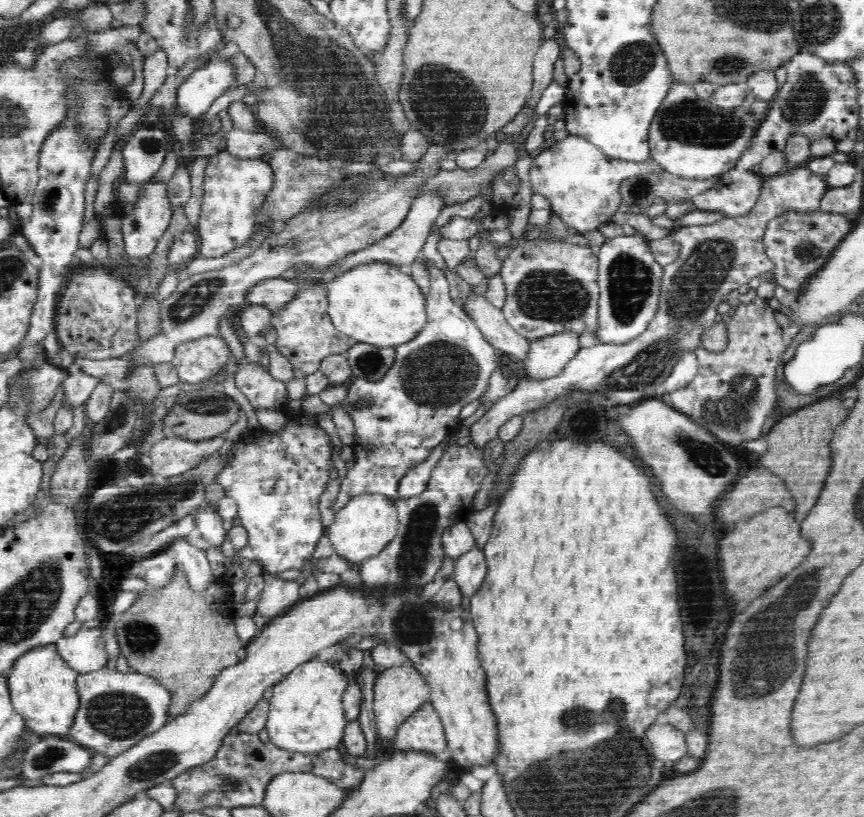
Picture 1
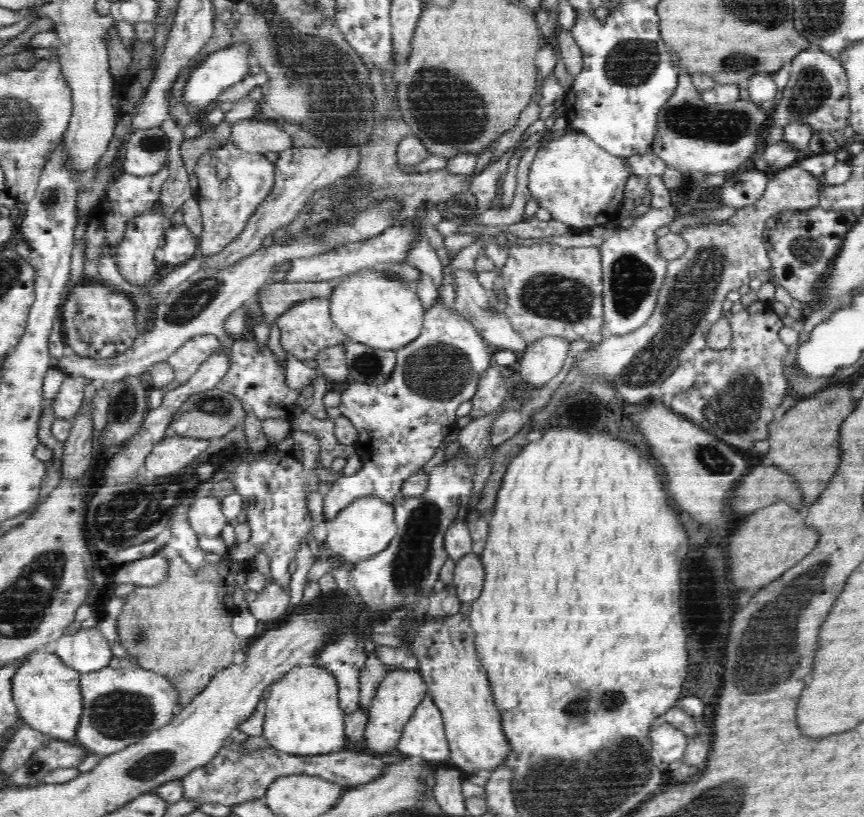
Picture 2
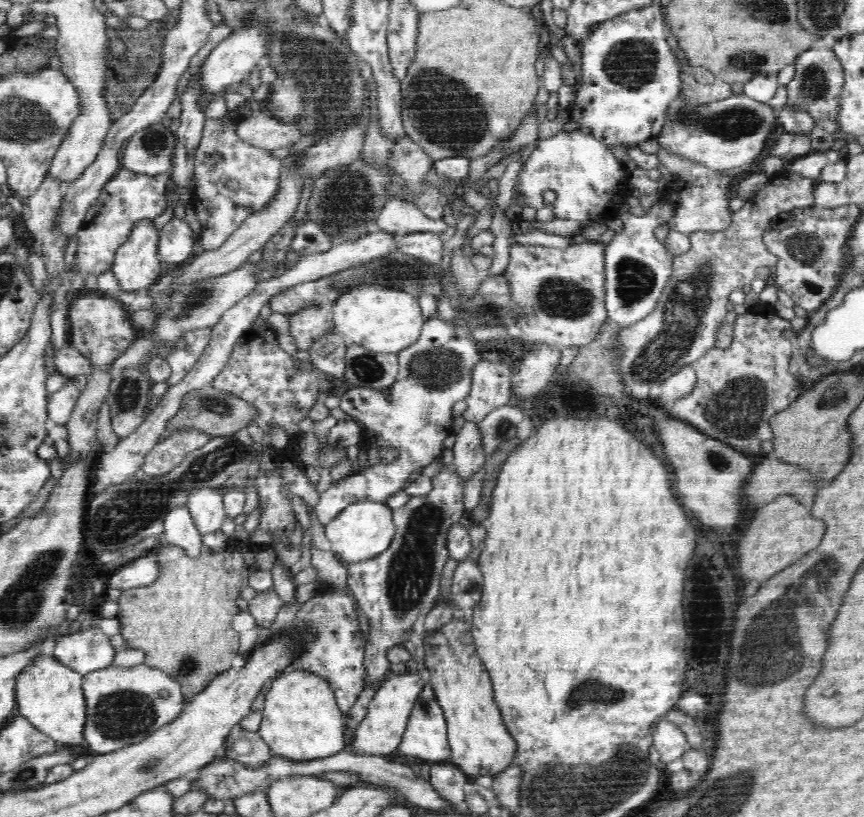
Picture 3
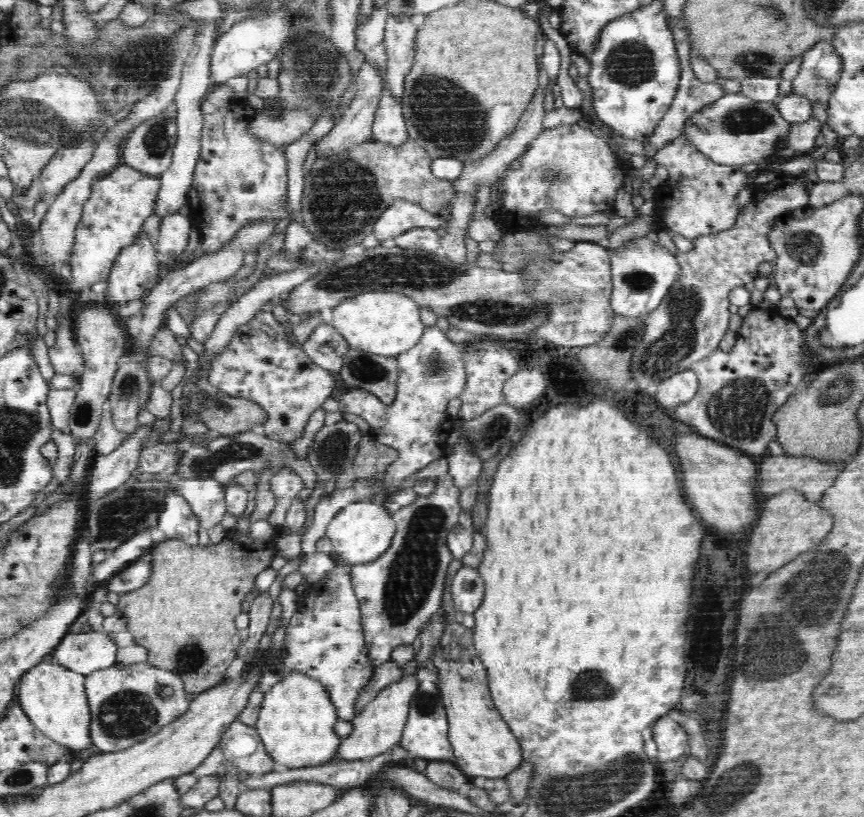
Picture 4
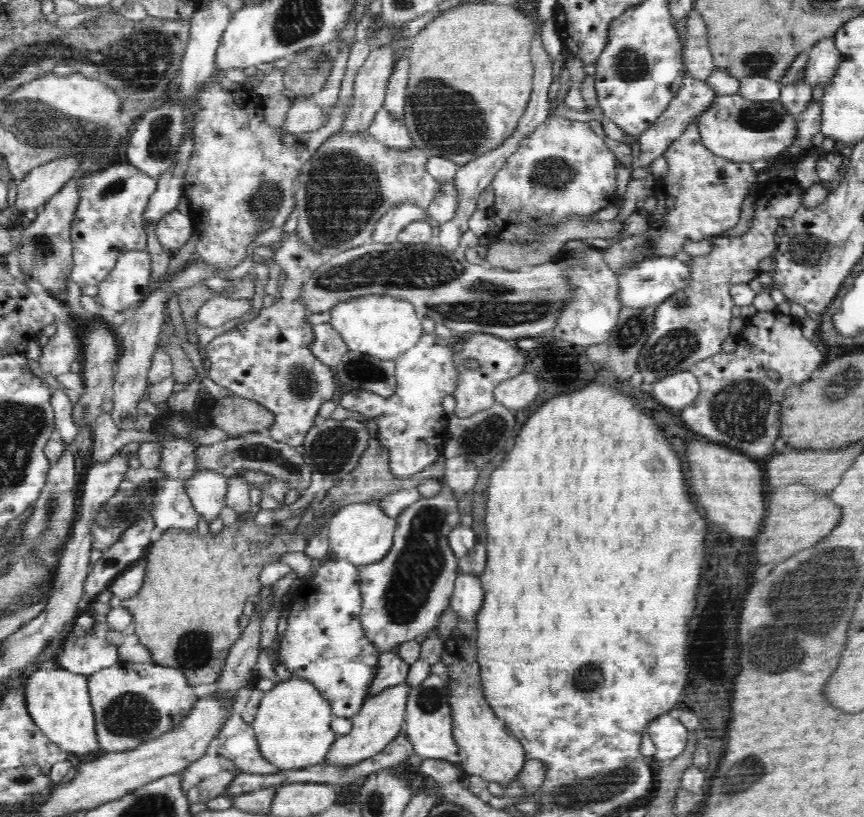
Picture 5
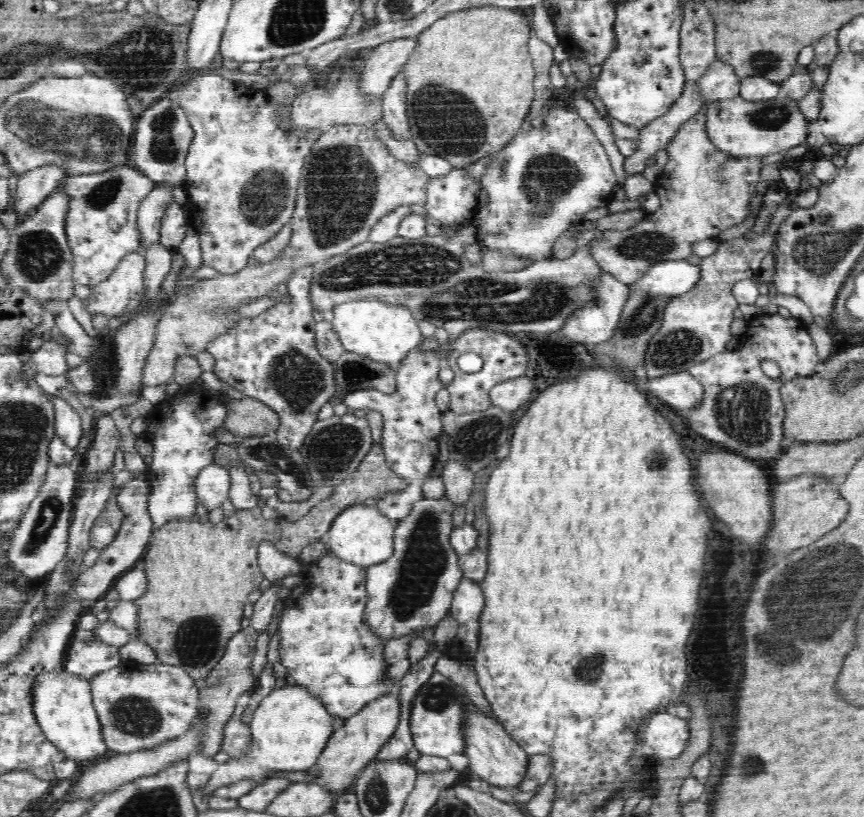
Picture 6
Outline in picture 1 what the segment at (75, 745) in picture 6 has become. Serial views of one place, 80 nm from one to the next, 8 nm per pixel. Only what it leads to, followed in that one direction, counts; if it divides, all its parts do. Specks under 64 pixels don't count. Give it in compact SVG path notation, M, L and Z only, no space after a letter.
M55 643L22 654L6 675L12 706L23 718L27 728L36 733L65 737L81 704L75 685L79 672L66 664L55 648Z

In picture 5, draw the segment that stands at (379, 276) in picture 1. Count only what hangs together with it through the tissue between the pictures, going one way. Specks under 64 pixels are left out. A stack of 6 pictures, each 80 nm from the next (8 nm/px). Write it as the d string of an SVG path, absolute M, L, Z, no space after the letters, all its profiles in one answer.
M376 295L351 299L334 306L330 310L328 323L340 333L349 350L384 361L400 358L406 350L412 349L424 334L421 320L410 302Z

